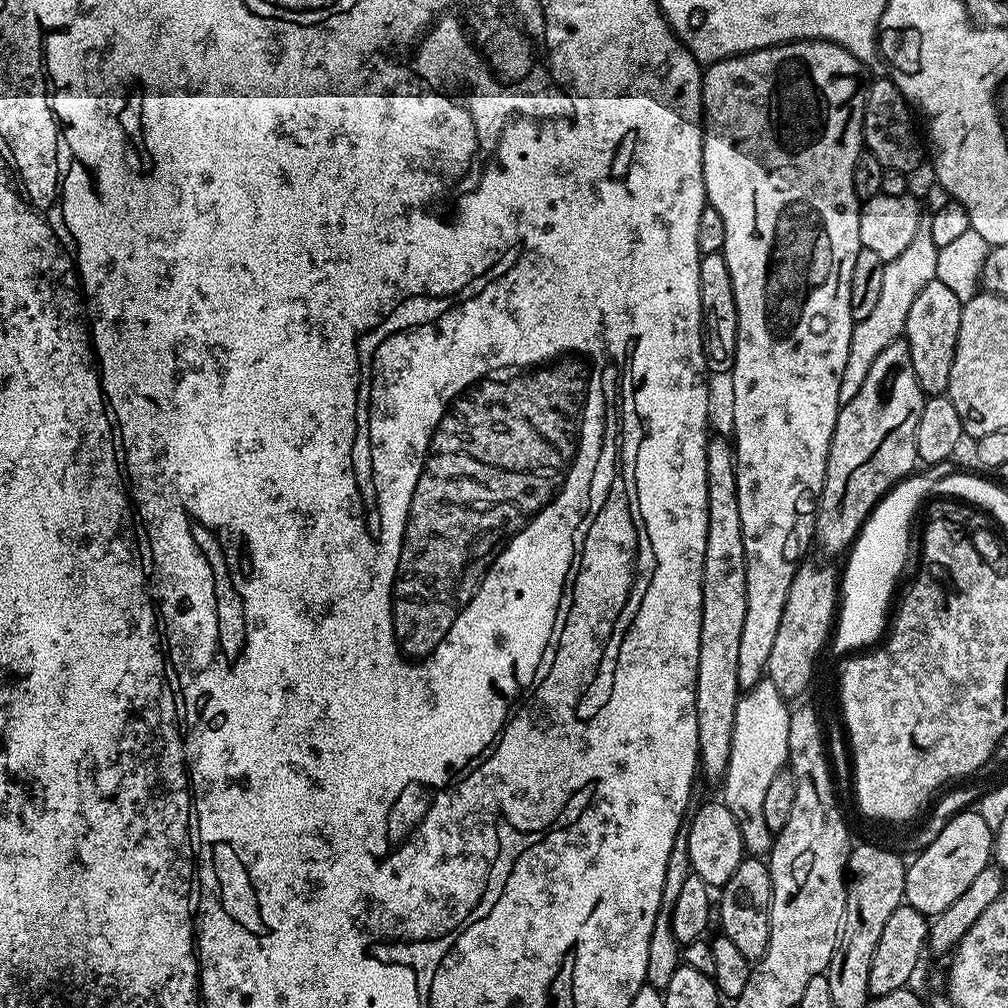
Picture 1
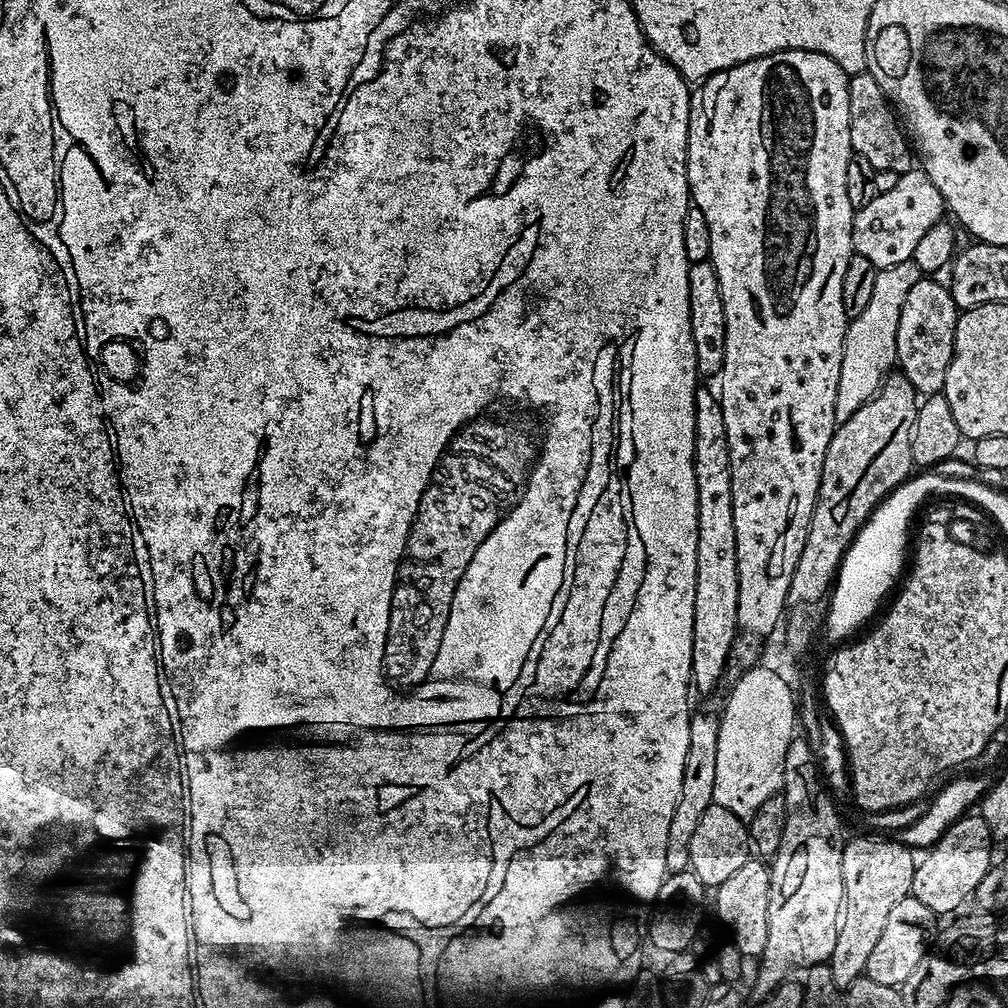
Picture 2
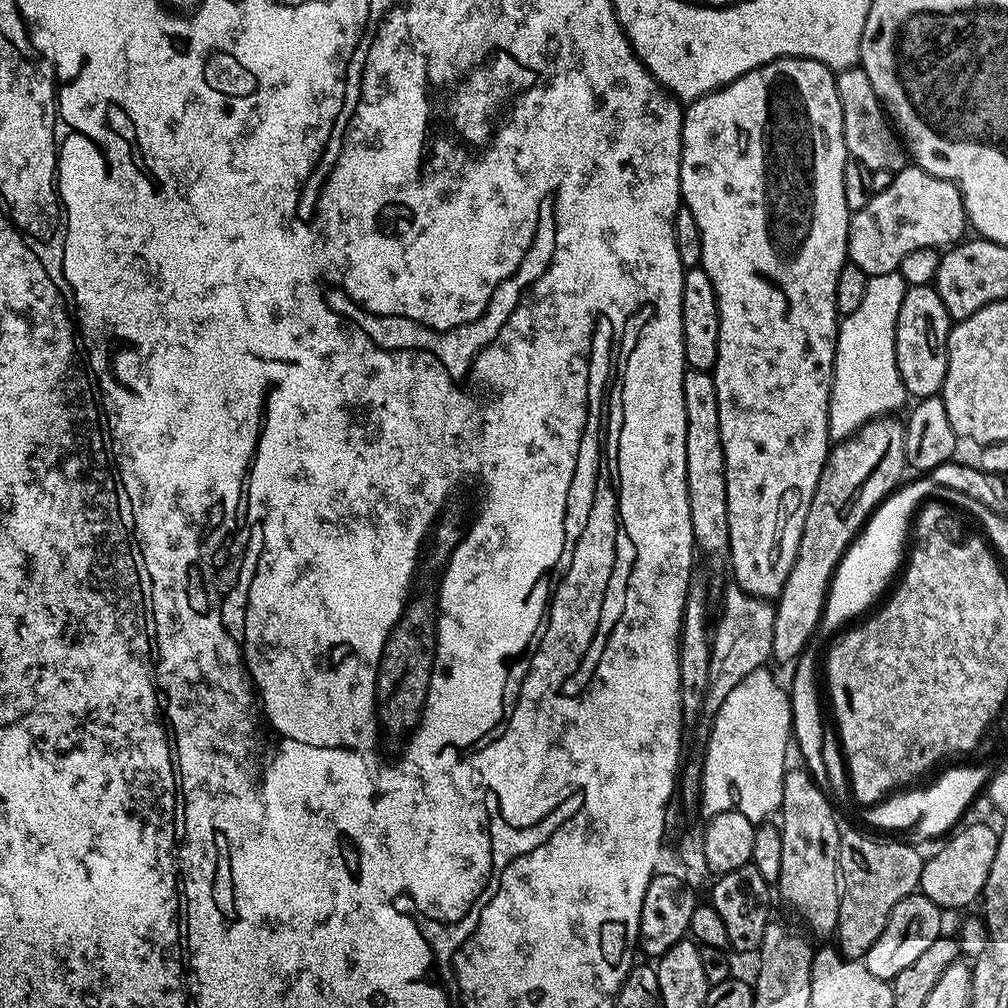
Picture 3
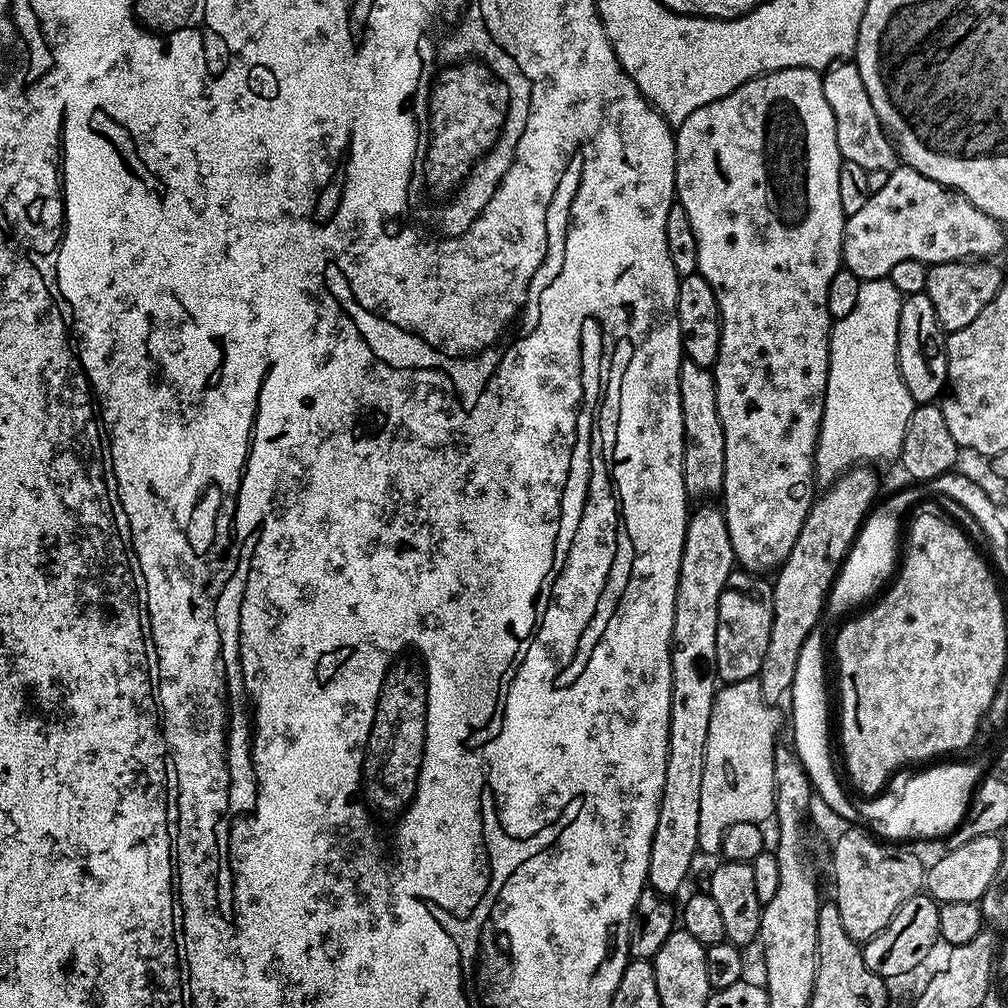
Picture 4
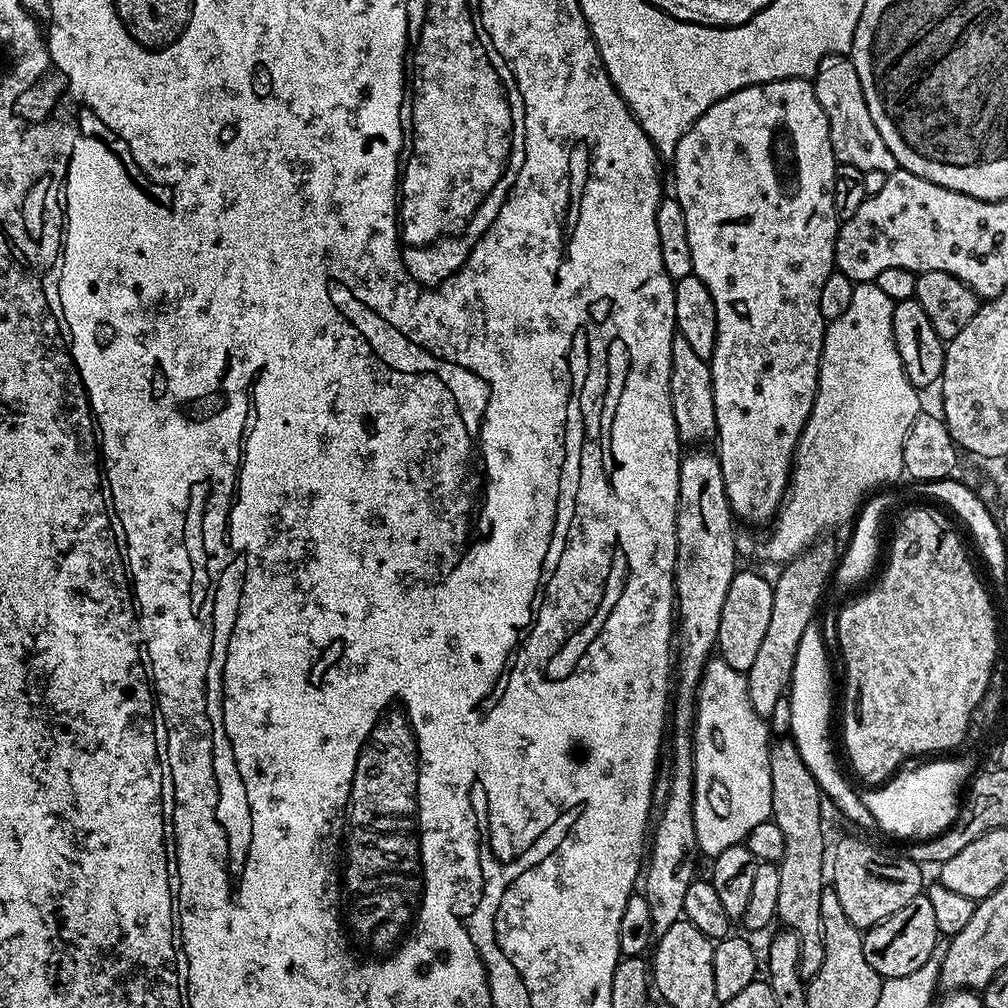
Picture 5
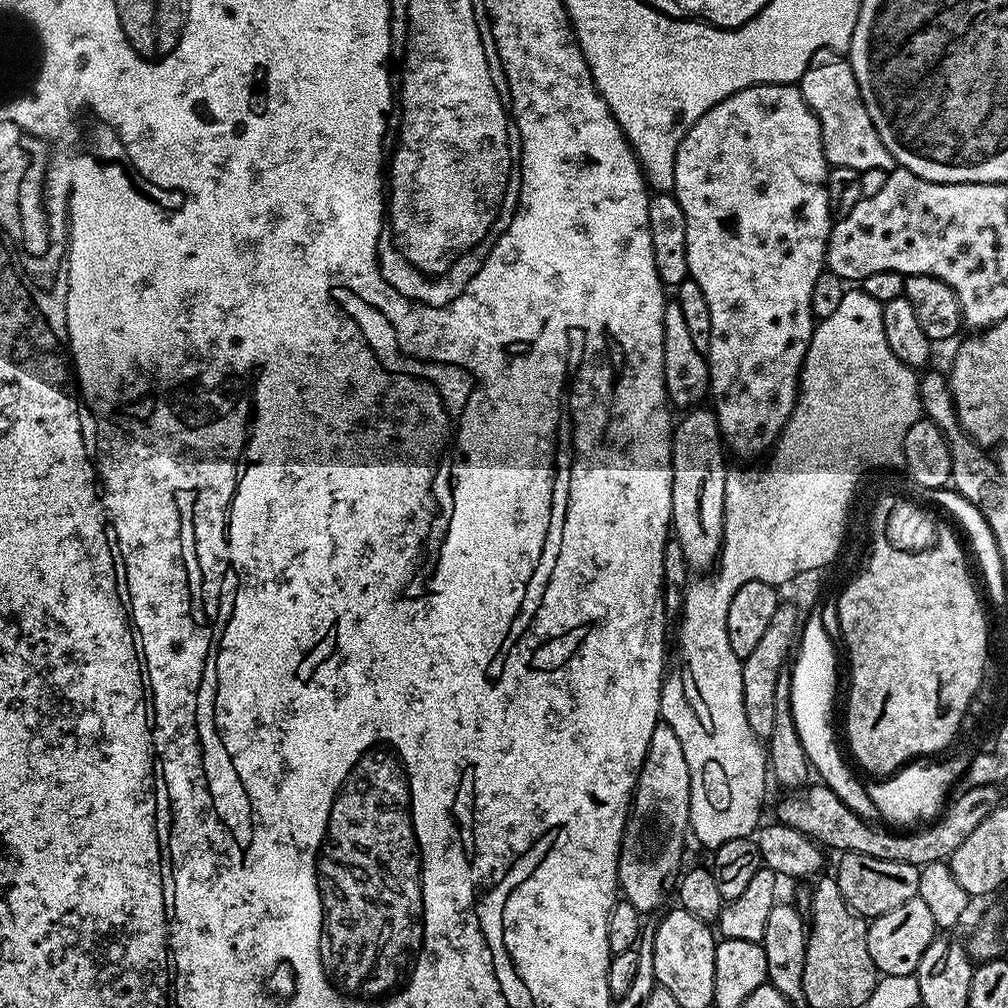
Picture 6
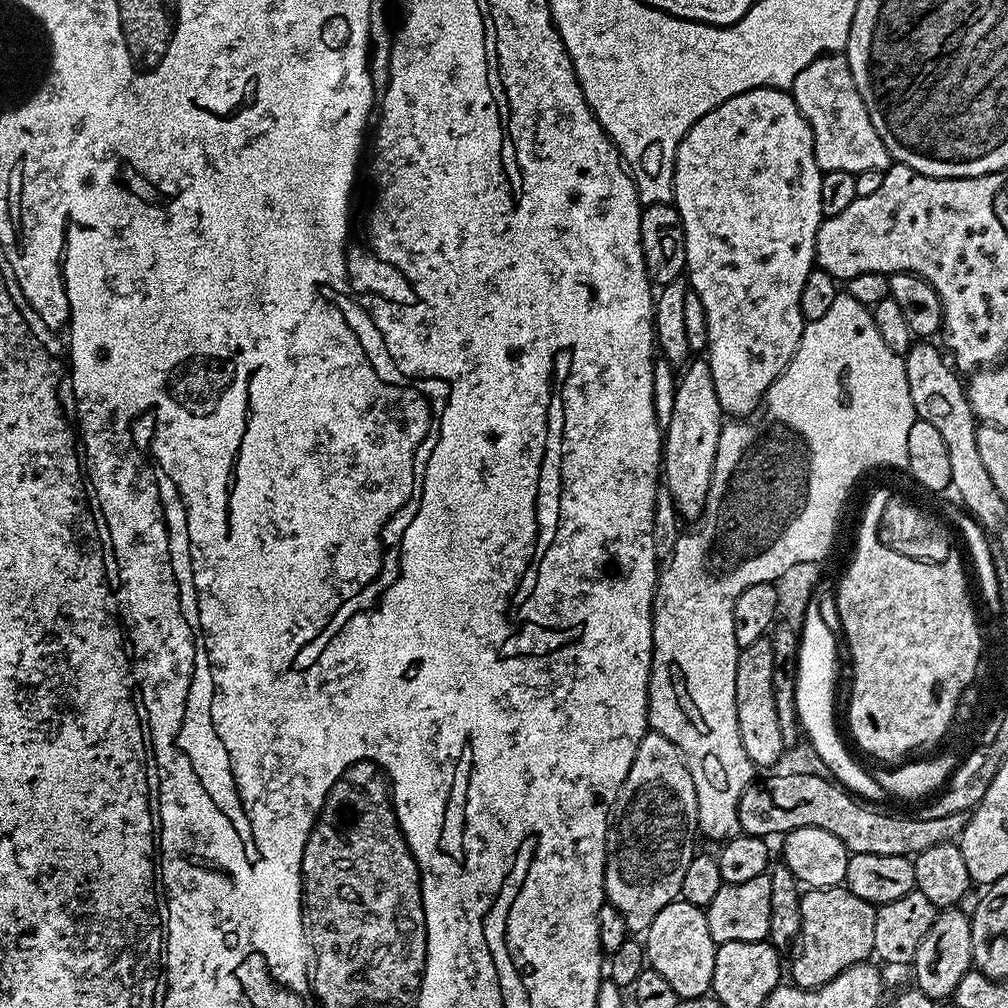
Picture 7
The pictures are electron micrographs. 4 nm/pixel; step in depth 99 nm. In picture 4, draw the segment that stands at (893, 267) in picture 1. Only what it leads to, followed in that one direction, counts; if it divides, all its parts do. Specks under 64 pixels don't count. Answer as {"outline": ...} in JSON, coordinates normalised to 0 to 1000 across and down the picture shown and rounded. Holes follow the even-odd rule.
{"outline":[[[880,276],[876,278],[854,278],[851,288],[851,301],[847,308],[839,312],[839,315],[828,318],[825,322],[825,331],[821,334],[821,378],[819,379],[819,395],[817,396],[817,414],[813,420],[813,430],[810,439],[810,470],[809,475],[814,476],[814,481],[820,482],[833,472],[836,472],[842,464],[856,461],[858,458],[869,458],[865,456],[886,456],[893,451],[893,444],[897,441],[899,423],[903,419],[903,411],[907,404],[907,398],[903,387],[899,387],[899,379],[895,379],[895,371],[891,363],[889,348],[891,347],[891,312],[895,312],[897,294],[892,290]]]}

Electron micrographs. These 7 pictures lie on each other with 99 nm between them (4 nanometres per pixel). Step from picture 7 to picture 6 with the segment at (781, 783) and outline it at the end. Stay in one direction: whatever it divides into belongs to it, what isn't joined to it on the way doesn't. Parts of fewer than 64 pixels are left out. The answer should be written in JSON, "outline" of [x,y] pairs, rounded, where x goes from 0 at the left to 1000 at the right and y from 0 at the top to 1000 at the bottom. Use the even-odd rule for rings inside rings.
{"outline":[[[813,776],[803,777],[793,784],[778,788],[770,798],[769,813],[800,827],[818,842],[826,841],[829,847],[846,845],[859,847],[863,851],[876,851],[878,855],[899,855],[916,859],[932,853],[939,854],[946,847],[946,843],[950,843],[950,839],[954,839],[954,835],[958,835],[958,831],[962,831],[962,827],[970,823],[972,816],[994,797],[993,783],[986,778],[957,781],[955,785],[956,787],[948,795],[945,793],[928,813],[908,823],[886,823],[881,819],[868,821],[868,816],[847,808],[847,804],[843,804],[843,800],[839,800],[839,796],[835,796],[835,792],[827,788],[827,784]]]}

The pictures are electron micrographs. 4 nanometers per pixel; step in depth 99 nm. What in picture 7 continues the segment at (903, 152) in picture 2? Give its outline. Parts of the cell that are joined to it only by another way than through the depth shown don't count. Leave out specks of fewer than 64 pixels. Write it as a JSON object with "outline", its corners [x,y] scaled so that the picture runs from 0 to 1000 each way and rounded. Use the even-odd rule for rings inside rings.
{"outline":[[[816,54],[810,57],[804,65],[800,65],[800,69],[796,69],[796,73],[792,73],[792,77],[788,77],[784,94],[806,130],[808,153],[814,172],[841,170],[848,173],[859,169],[878,172],[885,166],[885,154],[879,149],[875,137],[871,137],[871,129],[867,129],[867,121],[863,121],[859,101],[855,101],[855,93],[851,93],[851,85],[847,85],[847,73],[843,73],[840,55]]]}

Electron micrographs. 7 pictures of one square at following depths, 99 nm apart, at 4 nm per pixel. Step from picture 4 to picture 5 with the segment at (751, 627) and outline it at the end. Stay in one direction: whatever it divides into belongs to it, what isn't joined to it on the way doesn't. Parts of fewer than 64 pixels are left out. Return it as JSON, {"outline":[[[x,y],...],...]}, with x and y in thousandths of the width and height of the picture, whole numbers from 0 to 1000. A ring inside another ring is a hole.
{"outline":[[[731,566],[730,572],[724,577],[724,585],[720,585],[720,597],[716,600],[716,617],[712,617],[712,644],[713,654],[720,657],[720,661],[728,661],[728,665],[741,668],[752,645],[756,642],[756,633],[764,622],[764,605],[768,605],[768,579],[765,574],[753,571],[750,567]]]}

